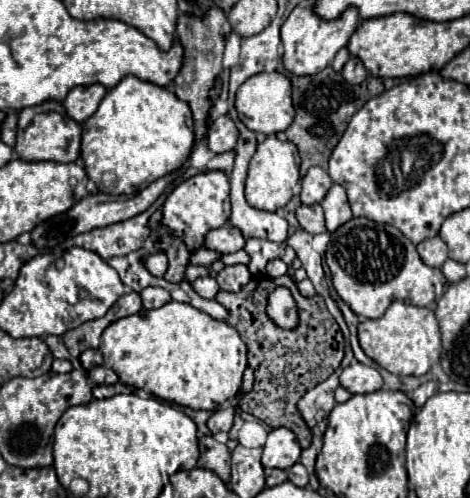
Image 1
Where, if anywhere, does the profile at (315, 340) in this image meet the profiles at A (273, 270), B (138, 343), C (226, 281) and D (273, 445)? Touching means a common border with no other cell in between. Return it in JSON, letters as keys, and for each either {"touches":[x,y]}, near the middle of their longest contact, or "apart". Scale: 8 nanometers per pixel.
{"A":{"touches":[275,277]},"B":{"touches":[240,338]},"C":{"touches":[239,290]},"D":{"touches":[292,432]}}

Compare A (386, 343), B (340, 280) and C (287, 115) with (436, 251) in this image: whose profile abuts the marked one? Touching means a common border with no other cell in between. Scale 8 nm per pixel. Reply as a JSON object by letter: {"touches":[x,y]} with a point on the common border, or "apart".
{"A":"apart","B":{"touches":[422,260]},"C":"apart"}

